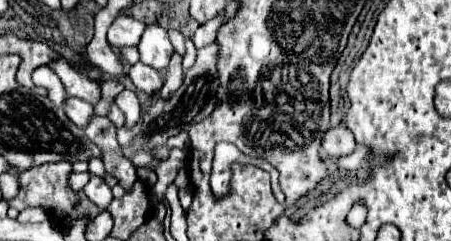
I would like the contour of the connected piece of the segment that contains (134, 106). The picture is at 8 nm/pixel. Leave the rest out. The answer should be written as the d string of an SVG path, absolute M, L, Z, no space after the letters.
M120 91L116 95L116 105L120 107L120 111L126 115L126 125L124 127L134 127L136 121L140 119L140 103L138 103L138 97L134 91Z

